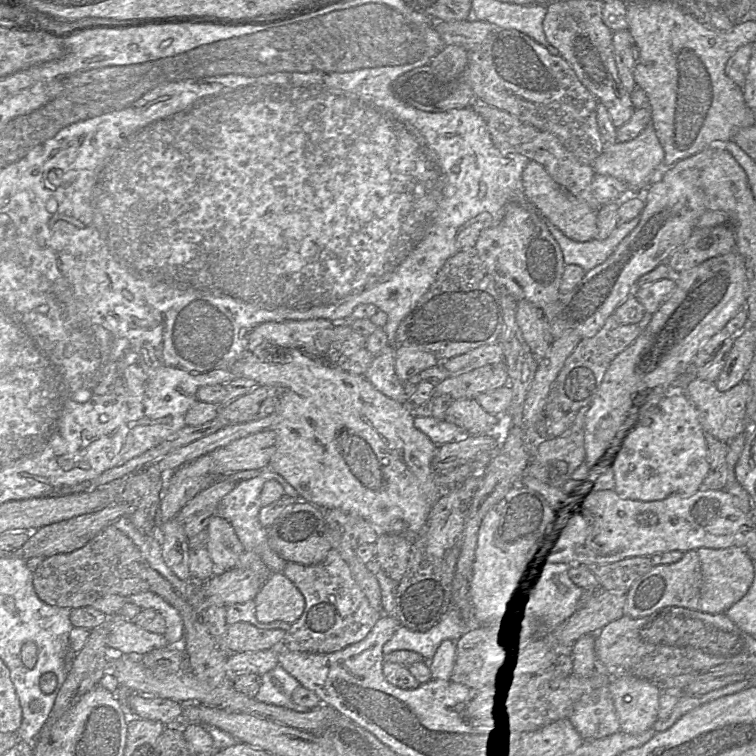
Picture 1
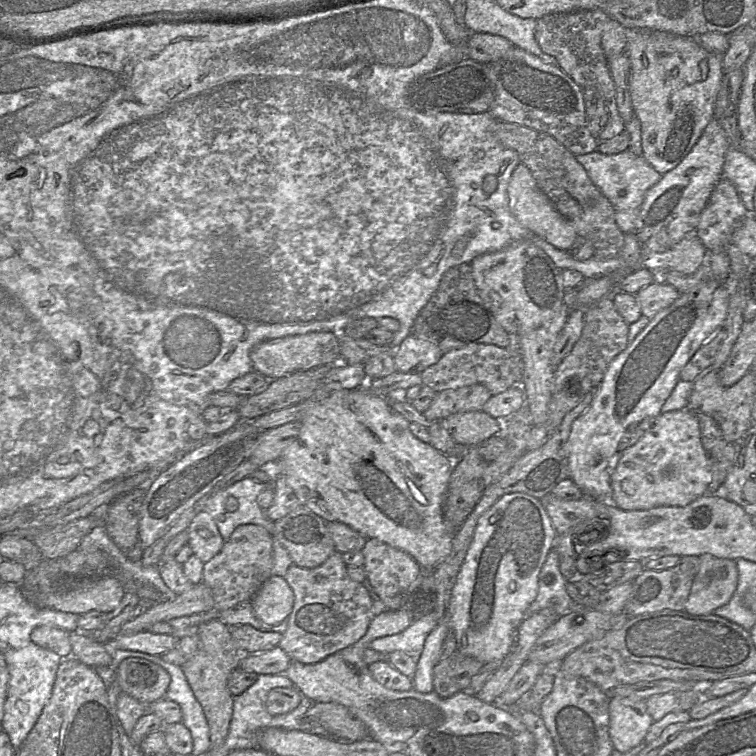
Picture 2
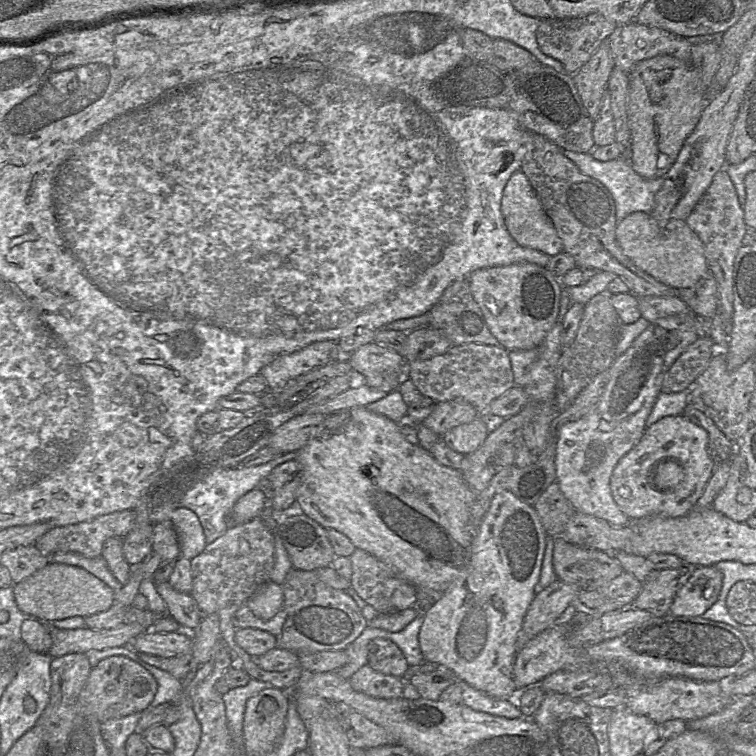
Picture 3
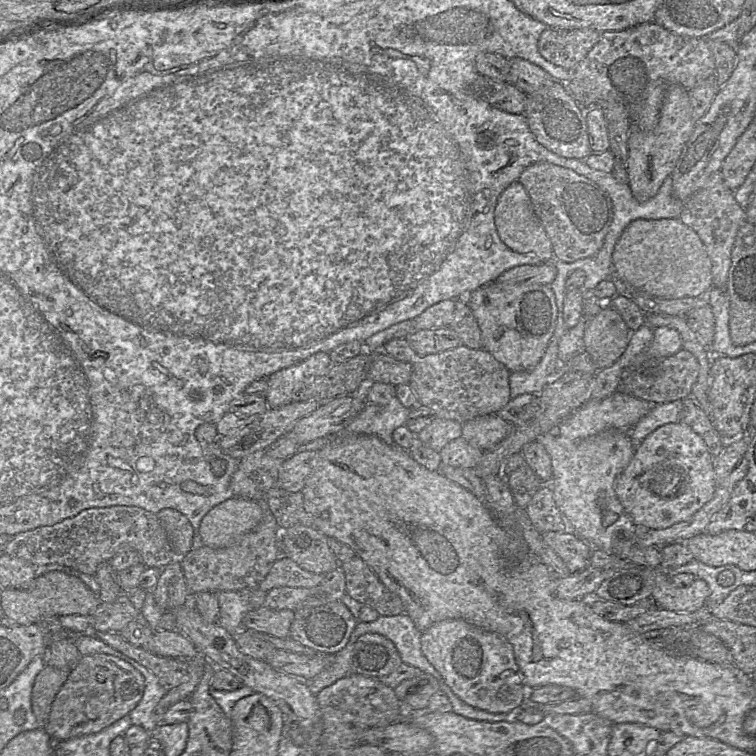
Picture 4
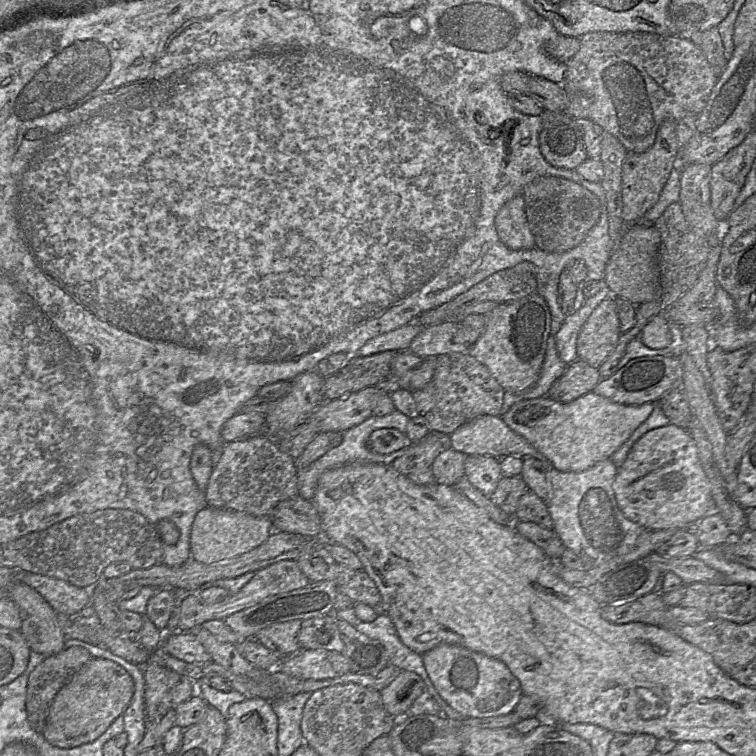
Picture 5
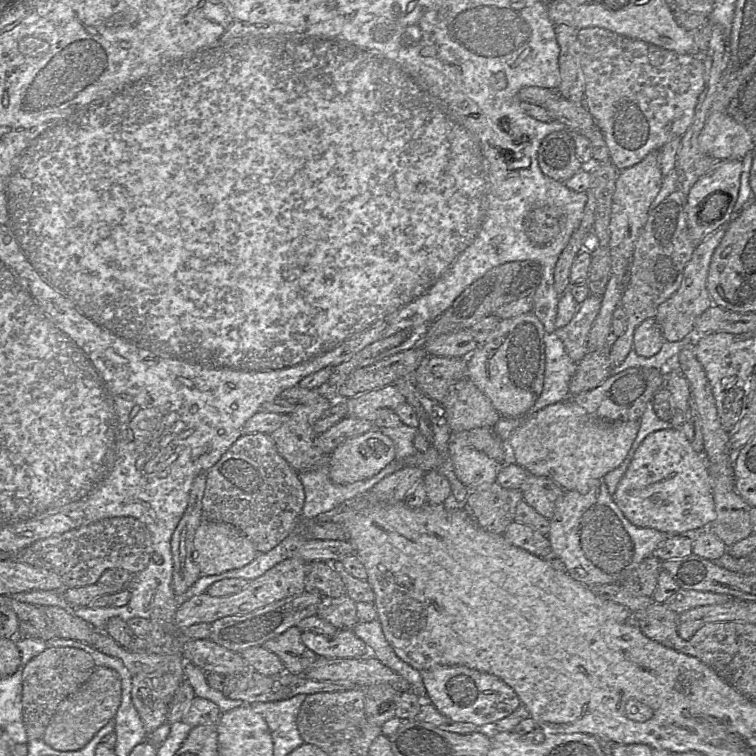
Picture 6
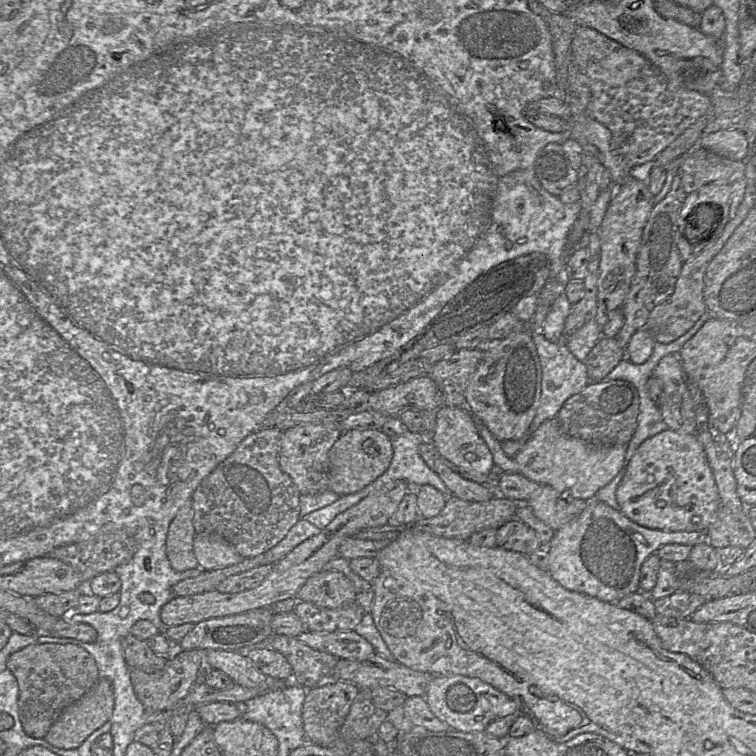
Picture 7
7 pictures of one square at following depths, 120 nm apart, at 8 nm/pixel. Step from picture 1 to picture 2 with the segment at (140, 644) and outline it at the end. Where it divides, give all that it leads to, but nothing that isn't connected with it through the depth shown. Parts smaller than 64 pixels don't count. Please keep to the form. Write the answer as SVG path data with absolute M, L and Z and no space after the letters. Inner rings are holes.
M143 630L132 634L119 634L113 641L114 648L139 651L161 656L174 648L178 639L172 634L156 634Z

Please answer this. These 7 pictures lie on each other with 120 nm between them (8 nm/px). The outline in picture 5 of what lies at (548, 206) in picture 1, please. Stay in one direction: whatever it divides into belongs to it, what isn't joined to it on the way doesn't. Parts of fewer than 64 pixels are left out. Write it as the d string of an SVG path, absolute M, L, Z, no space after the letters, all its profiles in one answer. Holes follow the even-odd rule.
M518 194L500 208L495 217L495 228L500 241L512 250L536 248L523 194Z

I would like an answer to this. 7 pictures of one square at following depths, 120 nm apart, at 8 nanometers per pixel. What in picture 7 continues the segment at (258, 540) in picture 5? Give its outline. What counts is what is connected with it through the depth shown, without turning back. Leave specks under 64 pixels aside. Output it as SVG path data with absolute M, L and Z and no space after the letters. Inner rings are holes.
M209 533L195 534L193 549L198 567L203 570L222 569L244 559L232 545Z

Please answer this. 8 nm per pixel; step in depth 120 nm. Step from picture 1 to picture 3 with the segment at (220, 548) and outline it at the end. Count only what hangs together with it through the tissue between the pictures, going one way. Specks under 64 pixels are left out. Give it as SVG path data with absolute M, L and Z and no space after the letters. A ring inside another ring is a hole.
M184 507L175 509L170 517L180 546L180 556L189 560L199 555L207 546L205 534L197 514Z

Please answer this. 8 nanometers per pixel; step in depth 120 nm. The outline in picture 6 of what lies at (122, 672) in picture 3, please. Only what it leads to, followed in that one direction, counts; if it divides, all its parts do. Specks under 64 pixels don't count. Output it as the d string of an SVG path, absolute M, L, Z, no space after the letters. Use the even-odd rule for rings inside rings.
M96 667L90 678L60 703L43 734L43 741L60 751L83 748L102 727L113 720L121 697L122 684L118 672L108 667Z

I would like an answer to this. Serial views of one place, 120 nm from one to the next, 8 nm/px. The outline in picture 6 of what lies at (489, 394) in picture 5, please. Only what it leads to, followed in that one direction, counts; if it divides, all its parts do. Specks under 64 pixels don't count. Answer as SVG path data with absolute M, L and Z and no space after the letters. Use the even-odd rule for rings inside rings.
M466 376L454 384L442 405L446 411L448 425L452 433L470 431L479 427L494 427L501 418L490 399Z

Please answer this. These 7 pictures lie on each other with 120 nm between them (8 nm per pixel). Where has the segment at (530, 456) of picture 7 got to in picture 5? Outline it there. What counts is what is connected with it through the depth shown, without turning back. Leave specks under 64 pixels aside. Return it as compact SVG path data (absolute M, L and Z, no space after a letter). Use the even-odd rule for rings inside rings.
M589 392L569 403L557 402L548 396L522 400L502 415L502 419L555 469L562 472L582 472L598 462L610 459L655 407L655 403L622 405Z

